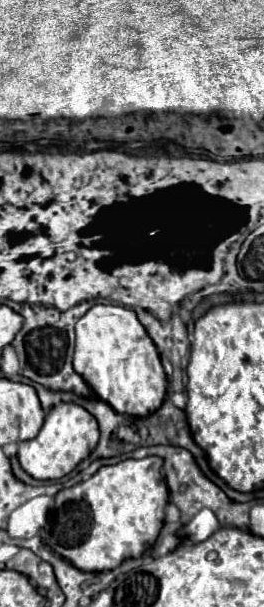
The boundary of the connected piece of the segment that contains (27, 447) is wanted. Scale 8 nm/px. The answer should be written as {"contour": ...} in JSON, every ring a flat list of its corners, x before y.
{"contour":[[60,402,48,412,38,436,18,444,18,460,32,478,58,480,72,472,86,456,90,456,90,452,98,444,98,438,100,438,98,422,88,410,74,402]]}

